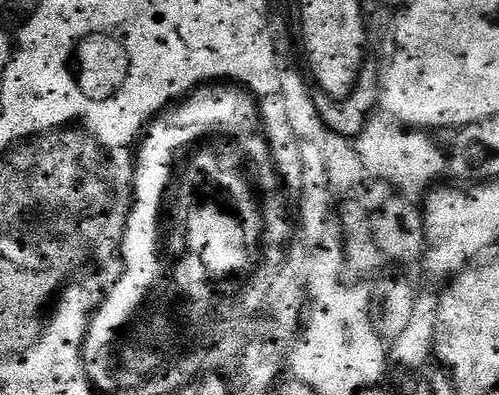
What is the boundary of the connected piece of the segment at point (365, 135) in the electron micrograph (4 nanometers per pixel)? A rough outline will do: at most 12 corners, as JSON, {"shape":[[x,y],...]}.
{"shape":[[371,118],[356,136],[365,174],[412,201],[448,167],[422,129]]}

